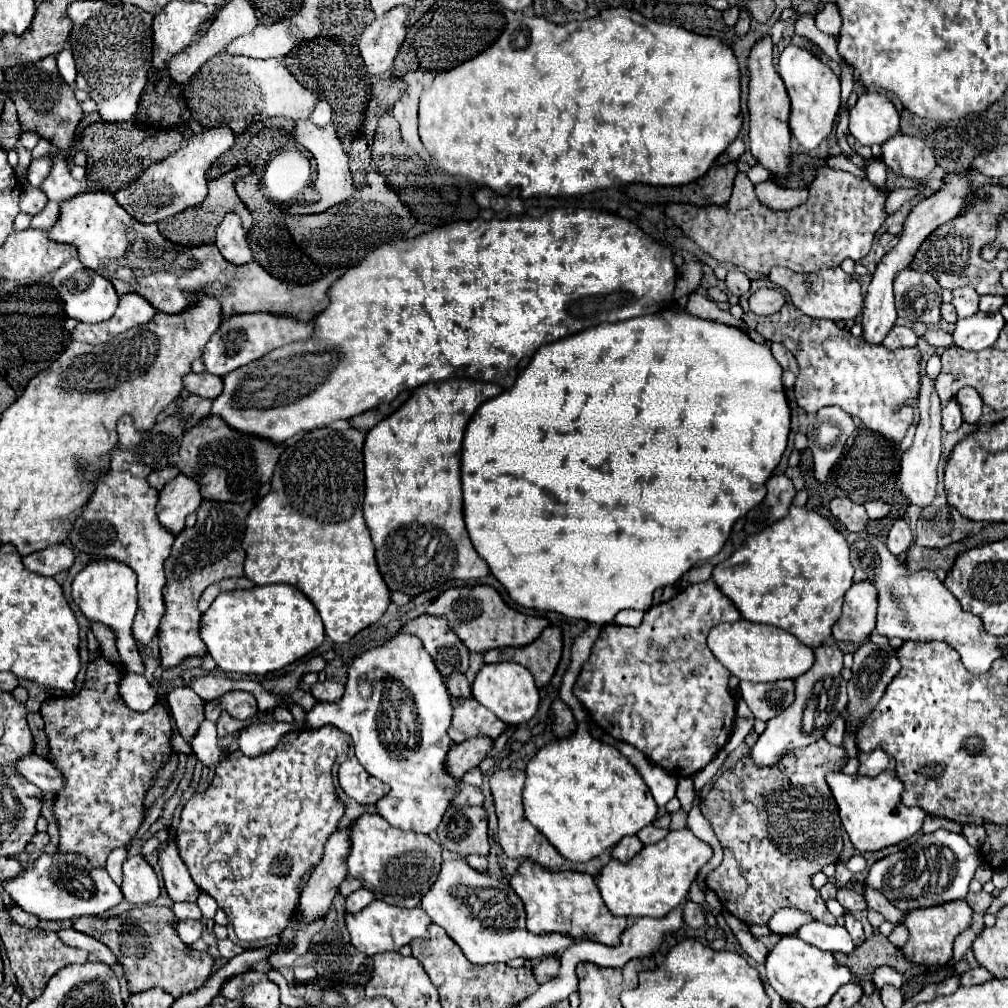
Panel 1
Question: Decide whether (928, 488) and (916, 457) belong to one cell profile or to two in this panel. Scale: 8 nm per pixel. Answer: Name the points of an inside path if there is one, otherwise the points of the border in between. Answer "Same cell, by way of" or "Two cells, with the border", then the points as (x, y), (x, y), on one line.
Same cell, by way of (925, 489)

